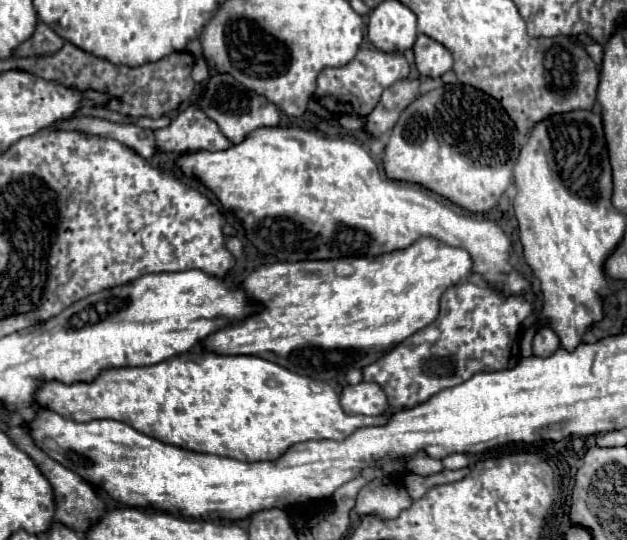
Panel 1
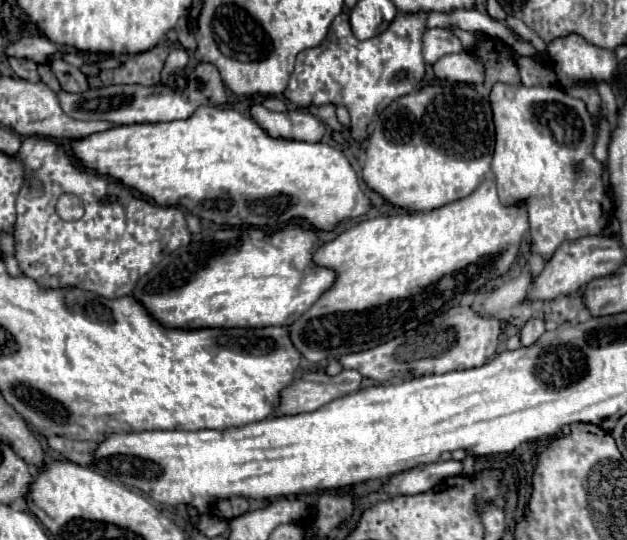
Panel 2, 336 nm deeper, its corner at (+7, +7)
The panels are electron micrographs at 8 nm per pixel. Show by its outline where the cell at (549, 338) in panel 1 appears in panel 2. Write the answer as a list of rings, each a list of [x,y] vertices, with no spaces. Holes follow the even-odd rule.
[[[531,318],[521,330],[521,344],[523,346],[535,344],[543,332],[545,332],[545,322],[539,318]]]

